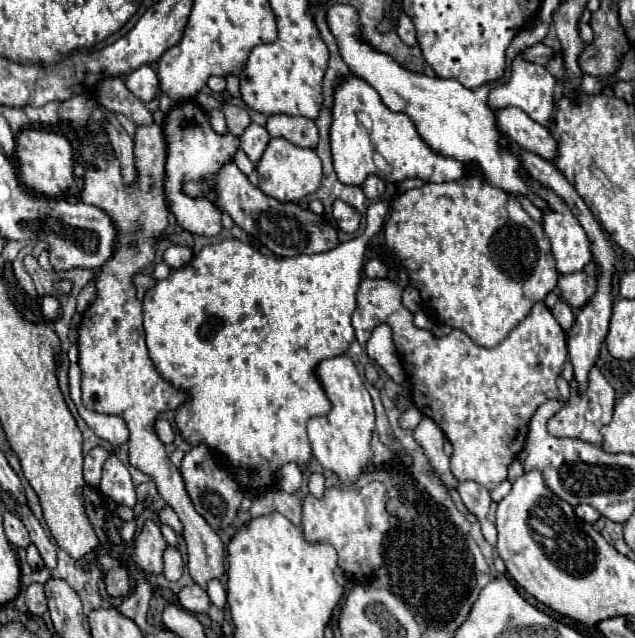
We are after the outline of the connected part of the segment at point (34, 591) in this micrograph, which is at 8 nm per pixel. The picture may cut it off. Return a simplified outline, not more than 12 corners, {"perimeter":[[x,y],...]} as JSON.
{"perimeter":[[44,585],[26,589],[26,609],[40,617],[46,611]]}

